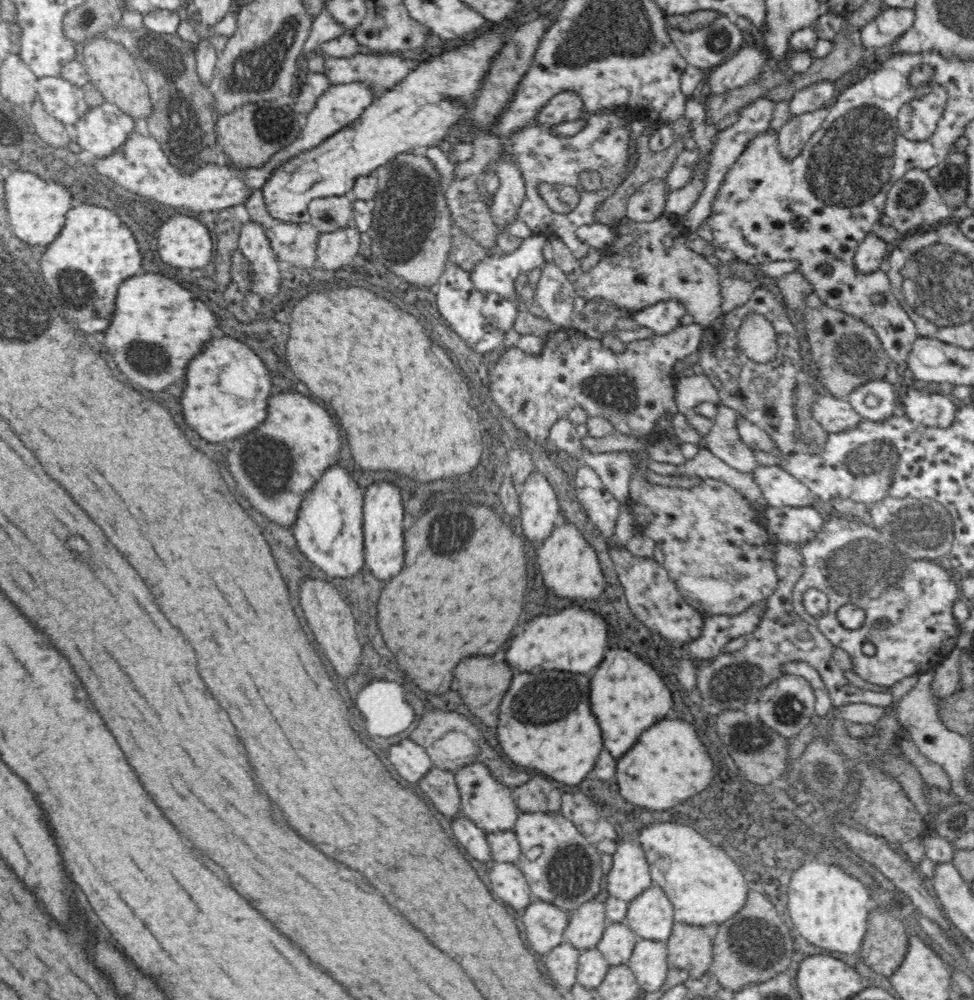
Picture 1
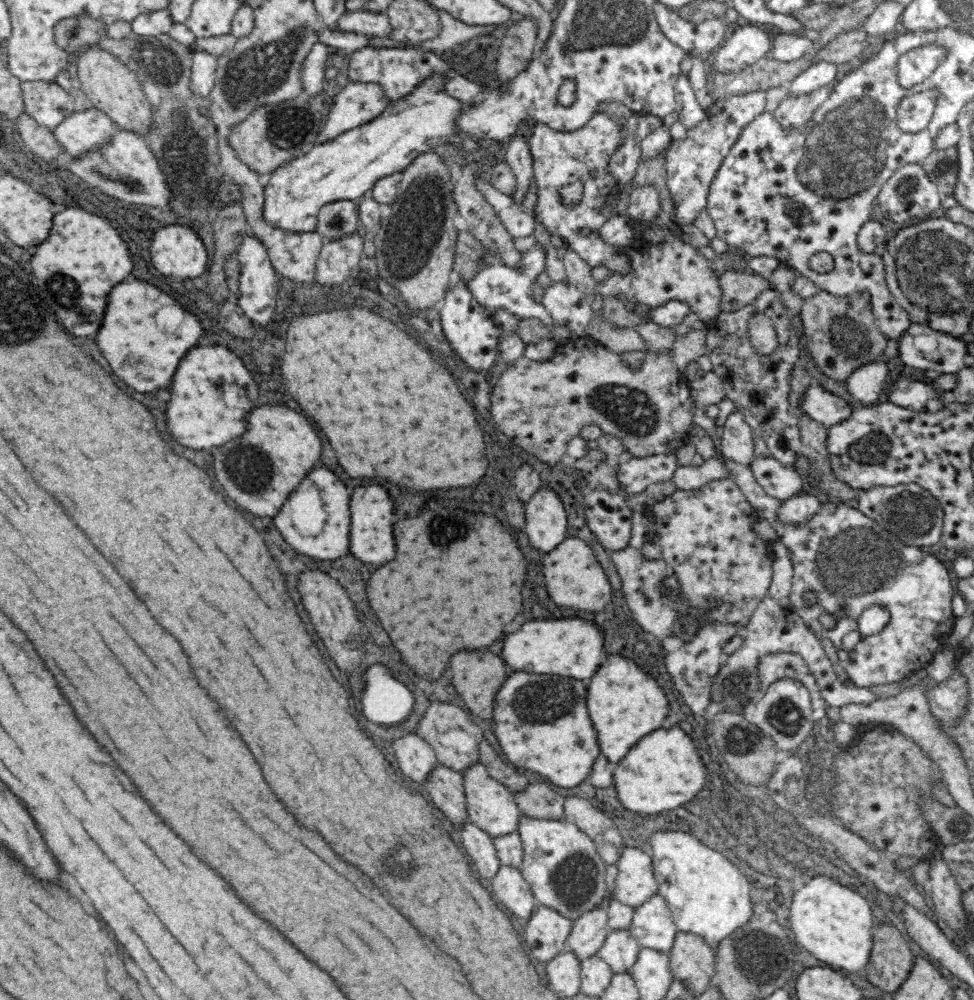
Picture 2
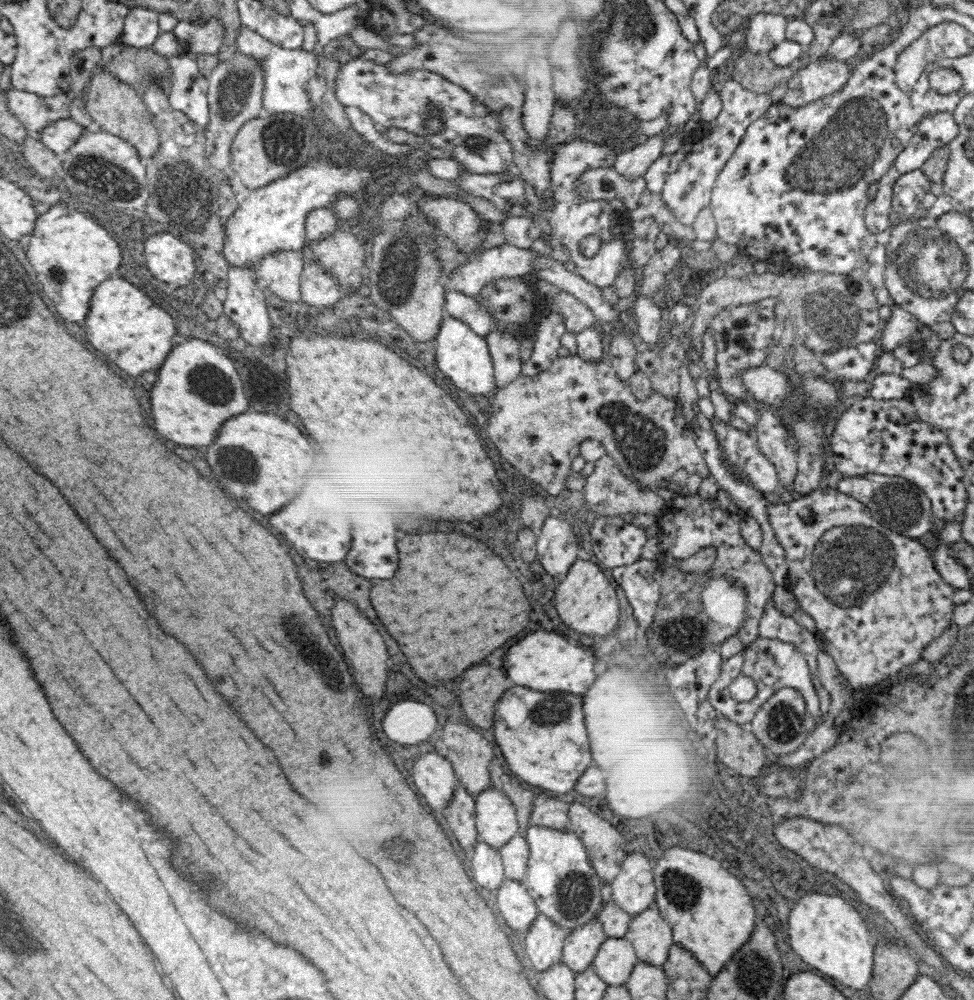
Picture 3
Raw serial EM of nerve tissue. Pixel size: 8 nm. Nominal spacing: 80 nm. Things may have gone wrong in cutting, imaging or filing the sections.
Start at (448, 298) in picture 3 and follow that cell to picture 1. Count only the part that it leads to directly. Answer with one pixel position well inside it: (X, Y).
(497, 275)

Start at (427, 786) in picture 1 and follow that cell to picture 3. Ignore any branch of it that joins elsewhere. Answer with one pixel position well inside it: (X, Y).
(461, 813)

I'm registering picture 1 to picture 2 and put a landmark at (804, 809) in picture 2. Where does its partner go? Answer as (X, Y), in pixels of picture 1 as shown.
(805, 805)

